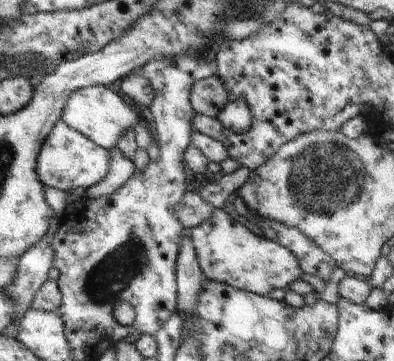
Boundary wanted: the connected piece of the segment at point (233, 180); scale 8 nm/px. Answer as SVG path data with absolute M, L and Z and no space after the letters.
M239 168L233 174L219 174L217 180L213 180L211 184L195 184L195 194L203 196L203 200L207 200L209 204L213 204L217 210L221 210L231 194L239 194L239 190L249 182L249 178L255 172L251 168Z

